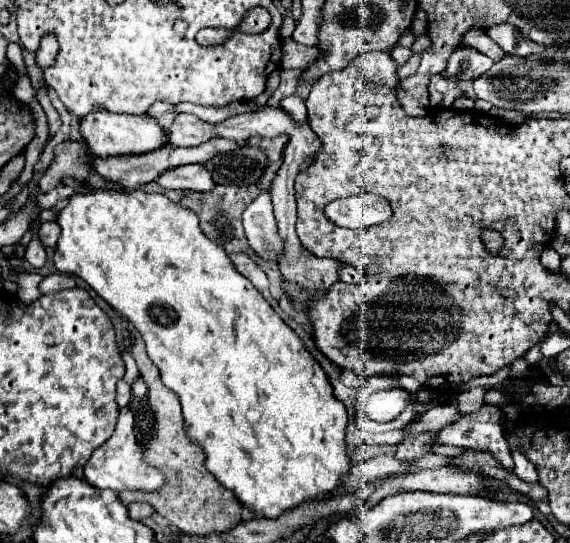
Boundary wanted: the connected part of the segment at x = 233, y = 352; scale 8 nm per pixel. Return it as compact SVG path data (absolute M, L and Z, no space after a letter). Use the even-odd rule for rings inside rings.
M97 190L91 194L75 194L69 198L69 204L59 210L55 222L61 226L61 236L57 242L57 252L53 256L57 272L63 274L75 274L81 280L85 280L107 304L111 304L115 310L119 310L127 320L139 330L147 344L147 354L153 360L153 364L161 372L163 384L173 390L183 406L185 416L185 430L187 434L199 442L205 448L207 460L205 466L215 478L229 488L237 500L251 508L255 516L263 518L277 518L281 512L299 506L307 498L313 498L317 494L329 494L335 490L341 482L341 474L345 474L351 468L351 458L347 456L347 444L345 444L345 428L347 428L347 410L345 404L339 402L333 396L331 384L327 382L327 376L319 362L305 350L301 338L279 318L279 314L269 306L269 302L257 292L257 288L237 272L233 262L229 260L227 252L211 242L199 228L199 220L193 210L183 208L175 202L171 202L163 194L147 194L143 190L129 190L129 192L115 192L115 190Z

